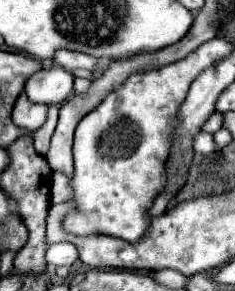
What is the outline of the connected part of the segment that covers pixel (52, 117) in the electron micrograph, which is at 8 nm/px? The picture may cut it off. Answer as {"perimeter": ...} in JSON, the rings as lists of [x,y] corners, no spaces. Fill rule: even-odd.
{"perimeter":[[[49,106],[46,123],[36,132],[29,132],[29,135],[33,138],[35,150],[41,155],[46,155],[49,150],[51,136],[57,126],[58,117],[59,109],[57,106]]]}

